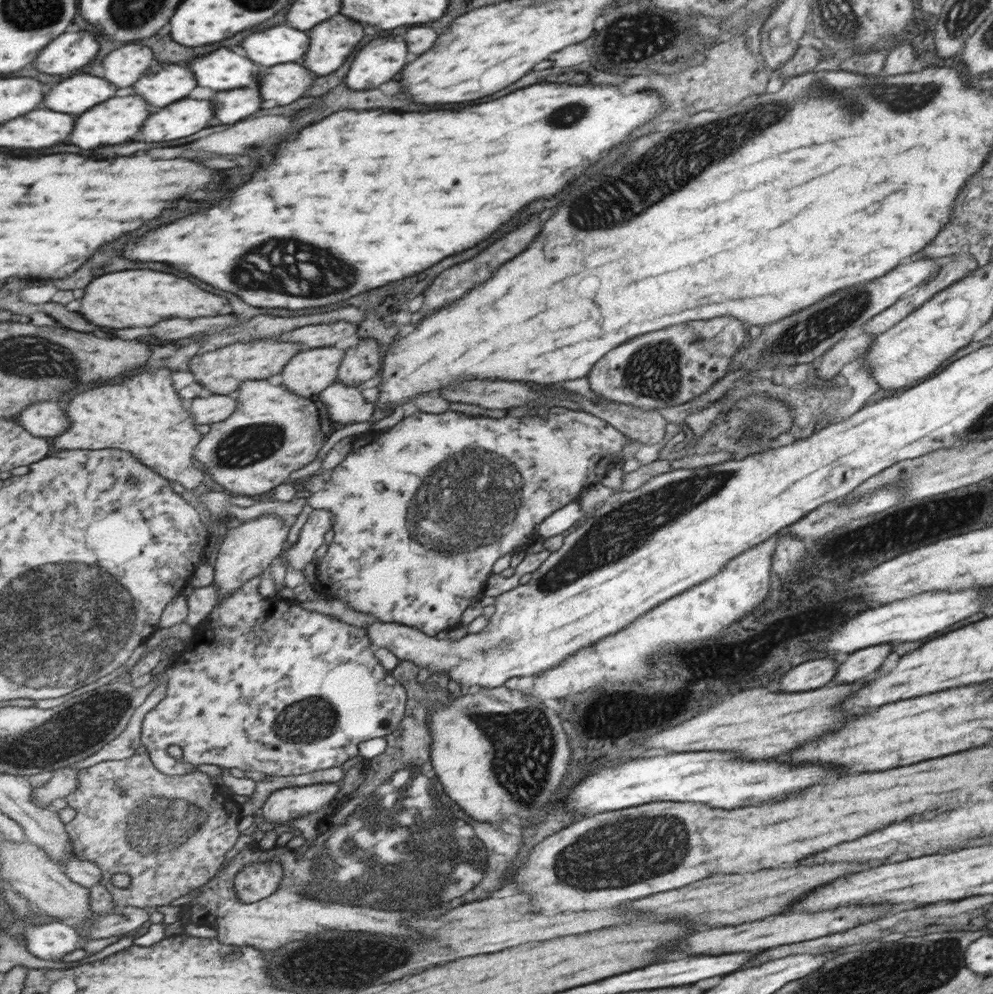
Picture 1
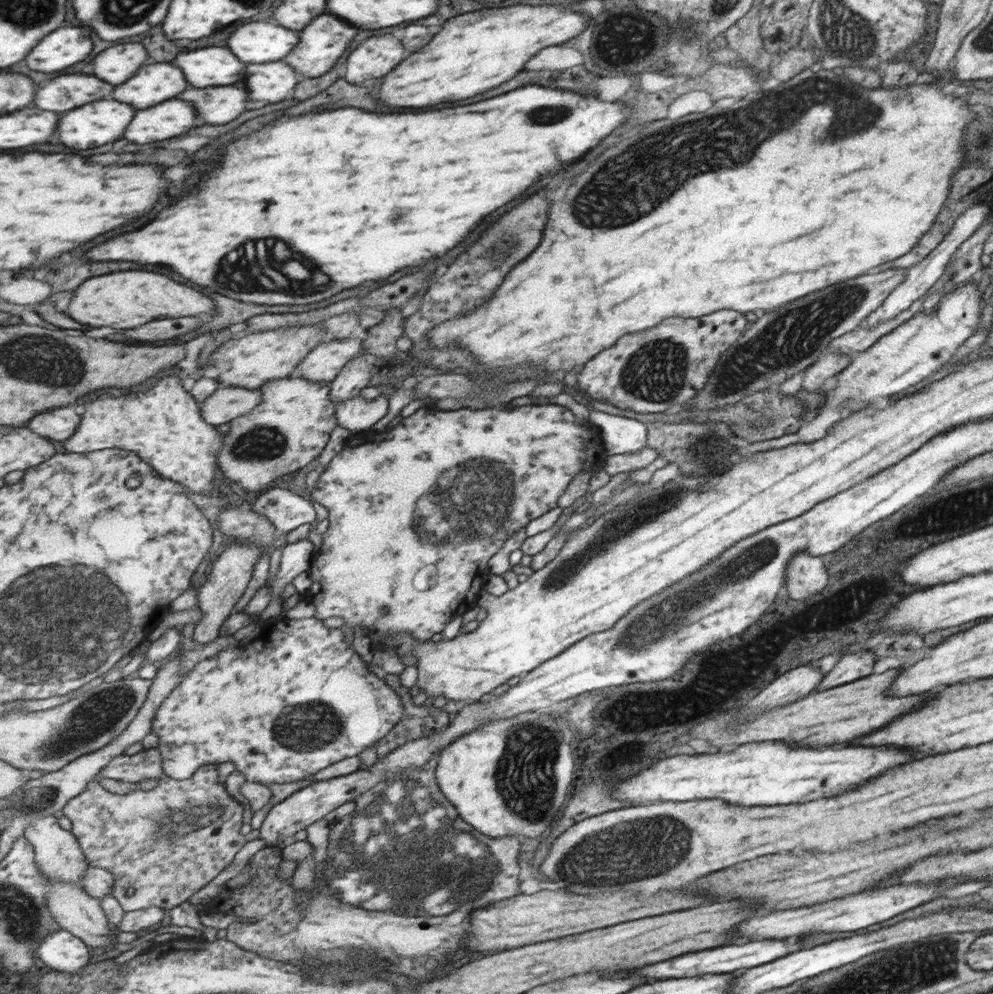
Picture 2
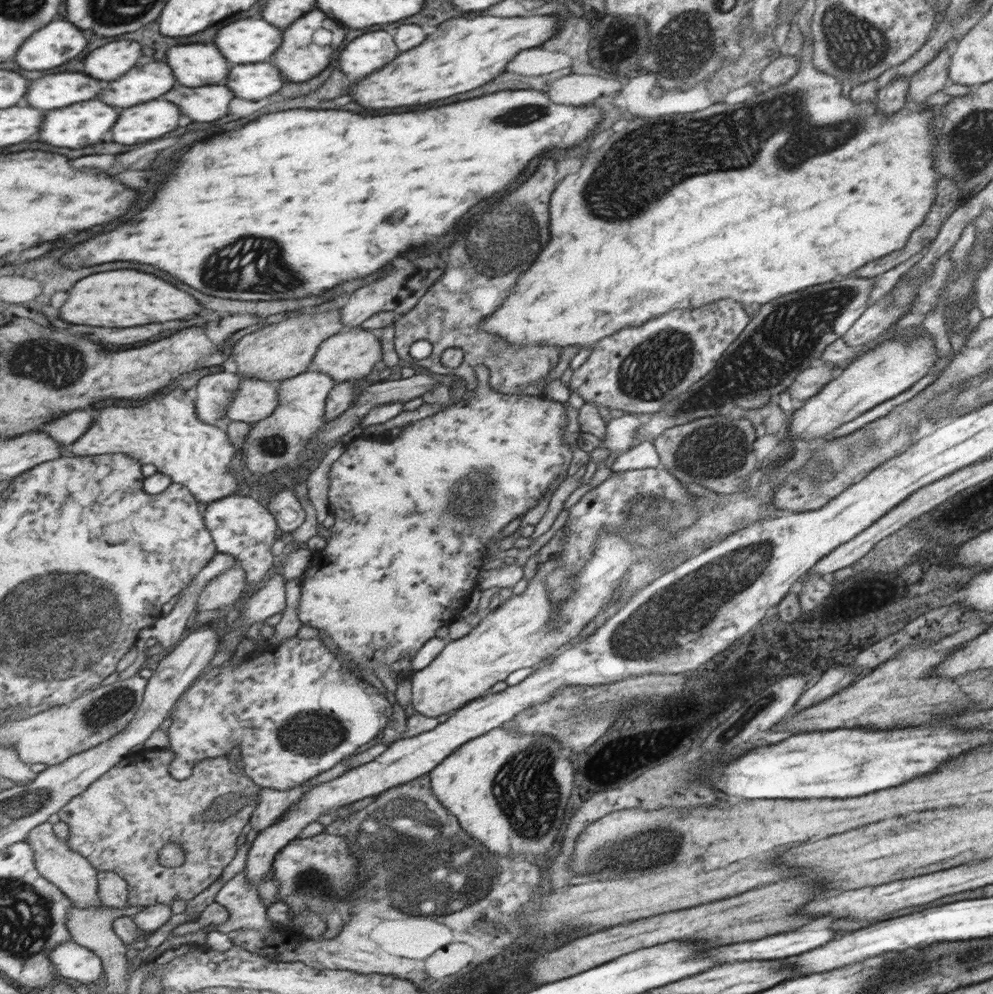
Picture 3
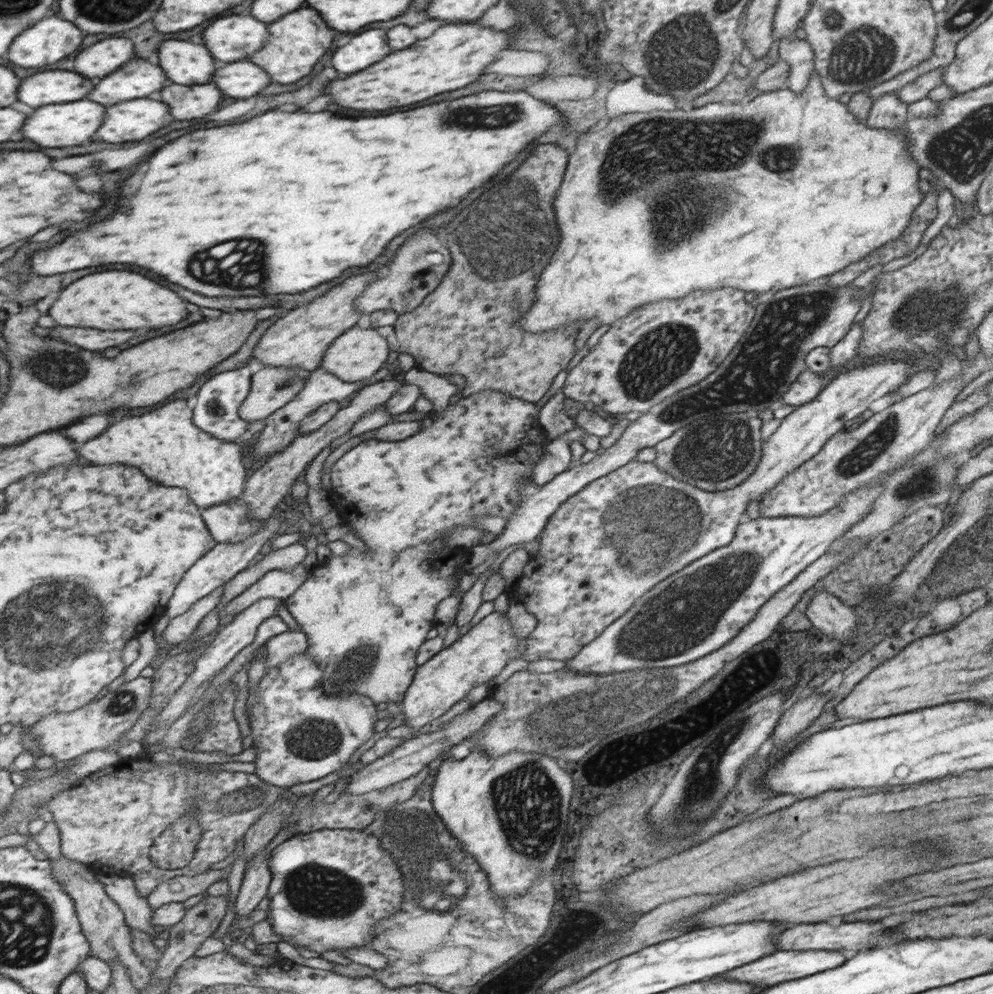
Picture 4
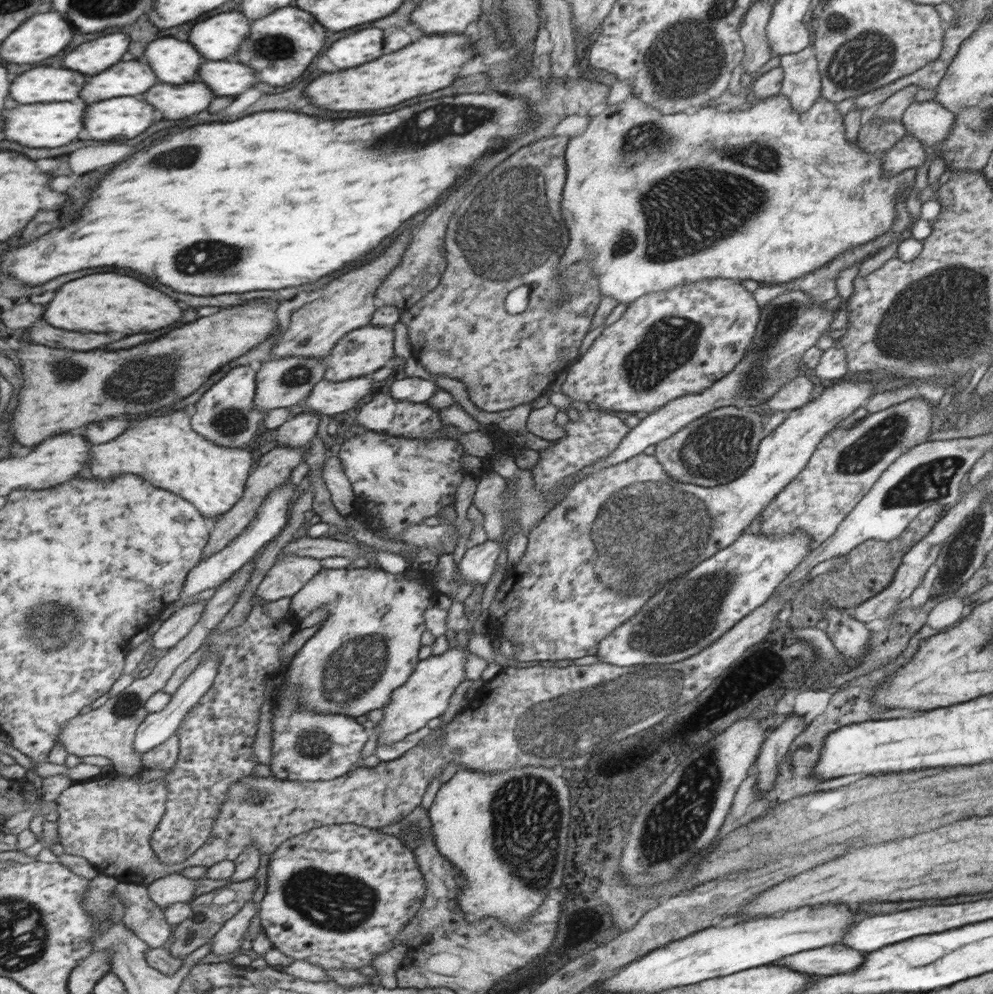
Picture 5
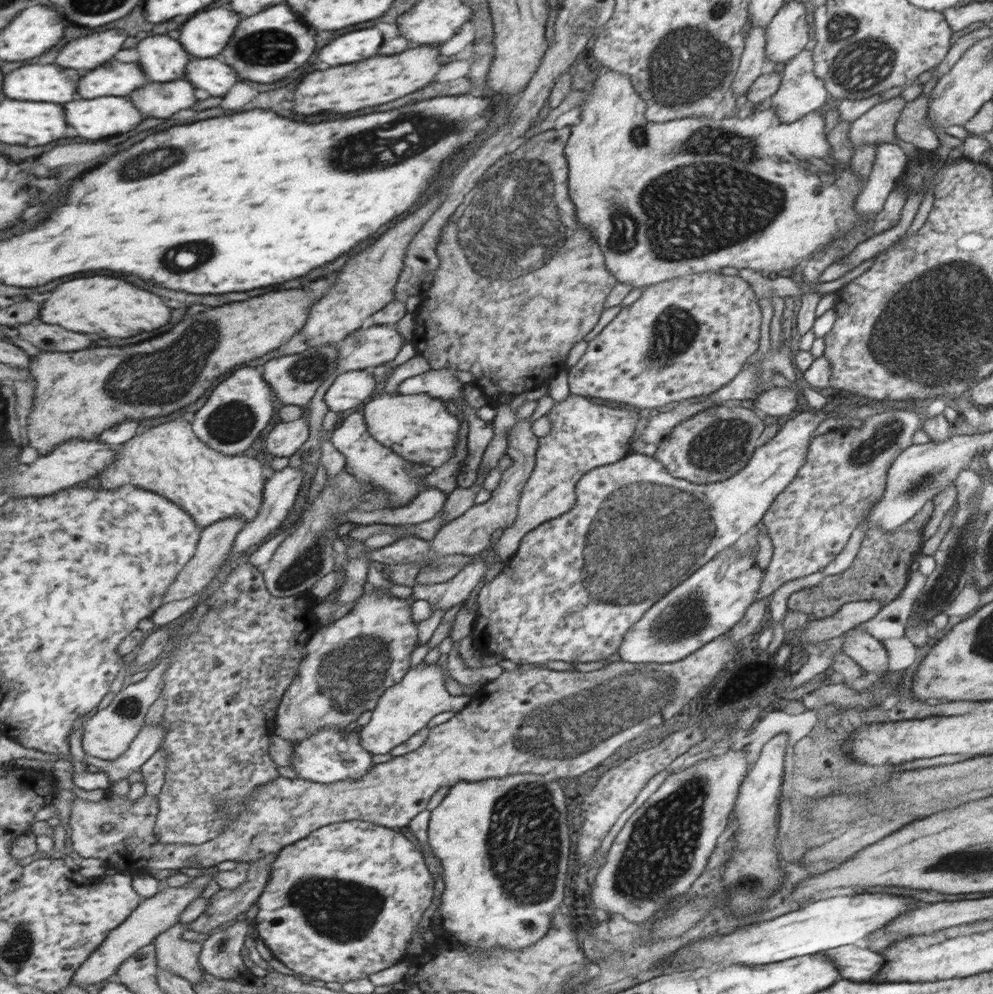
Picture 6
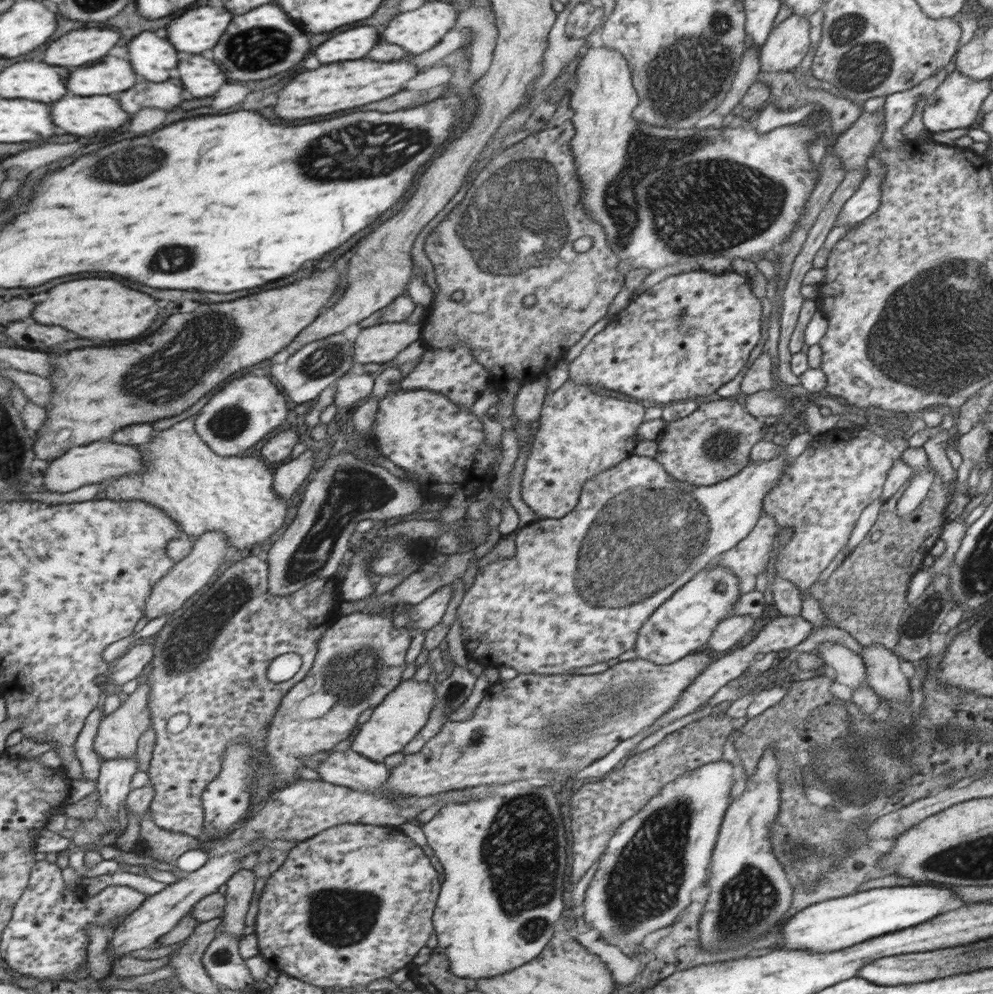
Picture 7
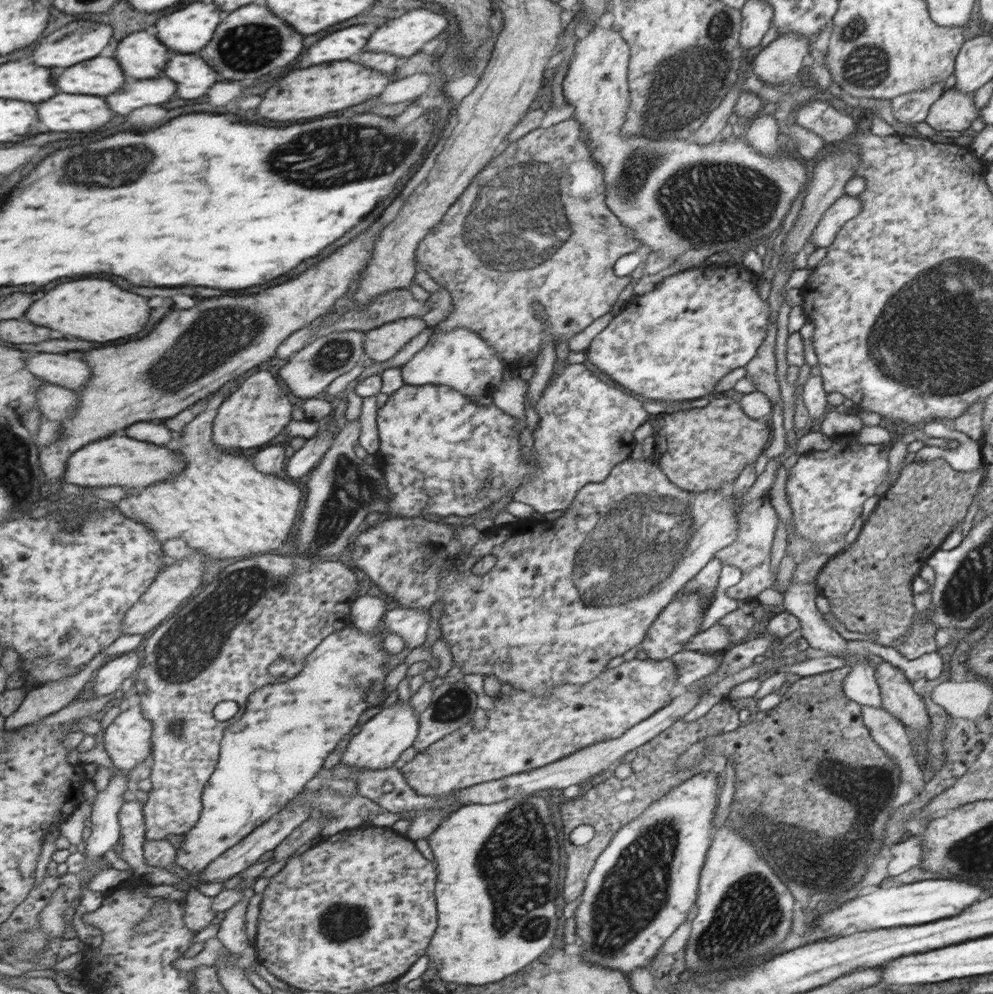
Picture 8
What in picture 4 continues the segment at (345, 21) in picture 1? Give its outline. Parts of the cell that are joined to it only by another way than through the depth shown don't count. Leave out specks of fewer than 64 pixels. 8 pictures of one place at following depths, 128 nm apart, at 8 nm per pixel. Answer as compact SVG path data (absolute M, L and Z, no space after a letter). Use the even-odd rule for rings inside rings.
M301 8L297 12L291 12L275 20L274 23L268 23L268 28L269 44L265 44L265 48L261 48L261 52L257 52L257 56L253 56L251 62L261 64L261 68L265 68L273 76L273 82L277 84L293 84L309 76L315 64L331 48L333 30L325 24L321 14L311 8Z

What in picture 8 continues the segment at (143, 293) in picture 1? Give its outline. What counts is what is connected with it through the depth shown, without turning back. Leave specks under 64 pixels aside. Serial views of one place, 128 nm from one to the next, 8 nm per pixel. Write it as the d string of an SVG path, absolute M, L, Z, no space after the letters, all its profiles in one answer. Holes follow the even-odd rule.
M87 278L87 280L67 282L53 288L49 296L37 300L33 308L29 308L27 318L33 324L49 326L67 336L93 340L93 342L109 342L109 340L119 340L141 332L149 322L149 314L151 308L147 304L147 298L127 292L121 286L113 284L111 280Z

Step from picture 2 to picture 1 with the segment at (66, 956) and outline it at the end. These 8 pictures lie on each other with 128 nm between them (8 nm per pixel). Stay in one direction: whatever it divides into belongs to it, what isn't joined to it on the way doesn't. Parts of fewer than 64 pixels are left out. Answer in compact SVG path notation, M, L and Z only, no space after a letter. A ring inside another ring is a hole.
M59 921L27 925L21 937L34 958L48 961L61 960L87 944L75 927Z

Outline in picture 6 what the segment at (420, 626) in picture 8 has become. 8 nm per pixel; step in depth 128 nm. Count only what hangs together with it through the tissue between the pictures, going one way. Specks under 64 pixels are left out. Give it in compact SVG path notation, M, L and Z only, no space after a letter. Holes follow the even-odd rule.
M481 552L475 554L475 556L472 555L469 564L463 566L447 582L442 582L441 584L414 584L411 597L415 601L427 601L431 608L431 613L437 612L437 610L446 611L458 603L463 603L487 570L484 558Z

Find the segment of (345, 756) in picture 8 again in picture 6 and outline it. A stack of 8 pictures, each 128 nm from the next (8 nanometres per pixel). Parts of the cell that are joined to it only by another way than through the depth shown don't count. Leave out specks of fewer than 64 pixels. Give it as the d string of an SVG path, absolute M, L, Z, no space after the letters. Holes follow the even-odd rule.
M421 662L417 666L413 666L413 668L409 668L409 672L404 675L399 683L395 683L385 690L380 696L379 702L373 707L369 721L358 732L359 744L373 754L387 754L393 747L405 743L405 740L416 735L429 722L429 718L433 718L435 714L448 710L460 711L461 708L449 708L449 700L443 700L443 698L449 698L449 696L447 696L445 688L443 688L443 670L441 670L441 667L445 666L438 665L436 662L433 664L423 664Z

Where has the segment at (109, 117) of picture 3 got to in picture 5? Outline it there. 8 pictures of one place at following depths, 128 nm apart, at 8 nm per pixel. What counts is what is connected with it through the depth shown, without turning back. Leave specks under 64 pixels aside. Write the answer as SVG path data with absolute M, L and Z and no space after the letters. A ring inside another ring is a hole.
M59 102L59 104L25 104L17 108L5 108L5 134L7 140L19 142L29 148L59 148L73 142L83 130L83 114L87 102Z

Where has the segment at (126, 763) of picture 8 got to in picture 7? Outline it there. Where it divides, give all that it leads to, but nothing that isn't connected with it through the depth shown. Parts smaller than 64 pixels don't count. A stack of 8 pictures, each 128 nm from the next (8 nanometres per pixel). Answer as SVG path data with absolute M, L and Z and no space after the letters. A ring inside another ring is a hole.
M141 681L138 687L128 695L127 700L113 712L101 718L99 732L94 742L94 750L106 760L133 758L138 753L139 742L152 724L152 697L149 682Z

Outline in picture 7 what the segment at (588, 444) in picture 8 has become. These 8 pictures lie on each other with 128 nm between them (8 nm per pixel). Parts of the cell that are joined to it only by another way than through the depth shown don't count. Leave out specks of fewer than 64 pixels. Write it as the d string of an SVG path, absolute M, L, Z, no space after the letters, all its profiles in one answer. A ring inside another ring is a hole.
M567 379L551 395L545 395L539 413L539 427L533 431L533 445L521 476L521 500L539 519L559 519L568 515L578 503L583 485L597 474L625 461L633 452L635 428L643 420L641 402L625 402L611 396L601 396L585 383Z

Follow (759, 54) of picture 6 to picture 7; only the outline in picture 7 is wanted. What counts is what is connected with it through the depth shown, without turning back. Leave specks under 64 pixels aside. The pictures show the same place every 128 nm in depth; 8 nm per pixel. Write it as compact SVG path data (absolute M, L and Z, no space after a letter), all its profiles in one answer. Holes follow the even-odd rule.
M751 44L749 50L743 54L729 92L725 94L725 98L721 99L721 104L715 108L715 113L722 118L731 113L734 106L740 103L749 85L756 81L756 74L760 72L758 55L755 52L755 48L758 46Z

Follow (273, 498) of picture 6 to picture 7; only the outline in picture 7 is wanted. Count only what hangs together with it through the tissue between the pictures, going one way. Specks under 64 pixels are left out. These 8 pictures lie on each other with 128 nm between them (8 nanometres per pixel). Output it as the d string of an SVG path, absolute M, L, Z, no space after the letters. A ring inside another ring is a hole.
M307 449L300 456L273 471L276 478L276 492L280 497L284 500L290 499L297 492L299 486L305 484L313 466L315 466L315 452Z

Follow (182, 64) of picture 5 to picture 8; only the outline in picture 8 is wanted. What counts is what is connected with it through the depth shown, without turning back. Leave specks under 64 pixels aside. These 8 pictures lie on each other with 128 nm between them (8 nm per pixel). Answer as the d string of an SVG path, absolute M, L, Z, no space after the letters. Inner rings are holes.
M135 32L121 40L115 50L115 58L121 60L121 68L125 68L127 76L133 78L155 78L165 70L169 60L167 48L149 32Z

